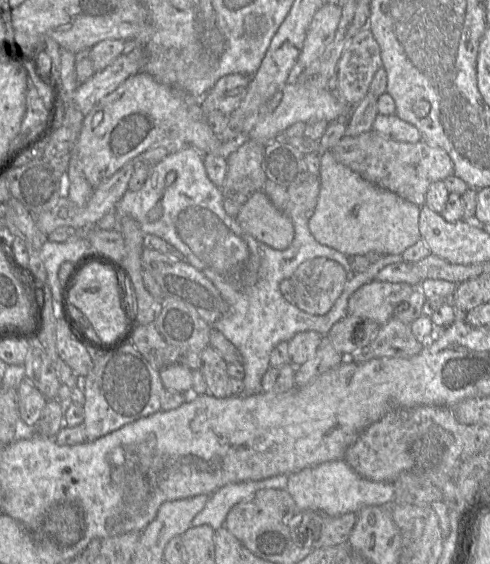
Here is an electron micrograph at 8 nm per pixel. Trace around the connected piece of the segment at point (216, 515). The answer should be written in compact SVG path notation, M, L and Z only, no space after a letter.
M279 474L261 480L226 484L209 495L204 508L192 519L191 526L207 524L216 530L224 526L226 516L234 505L252 499L262 489L286 489L287 482L288 474Z

